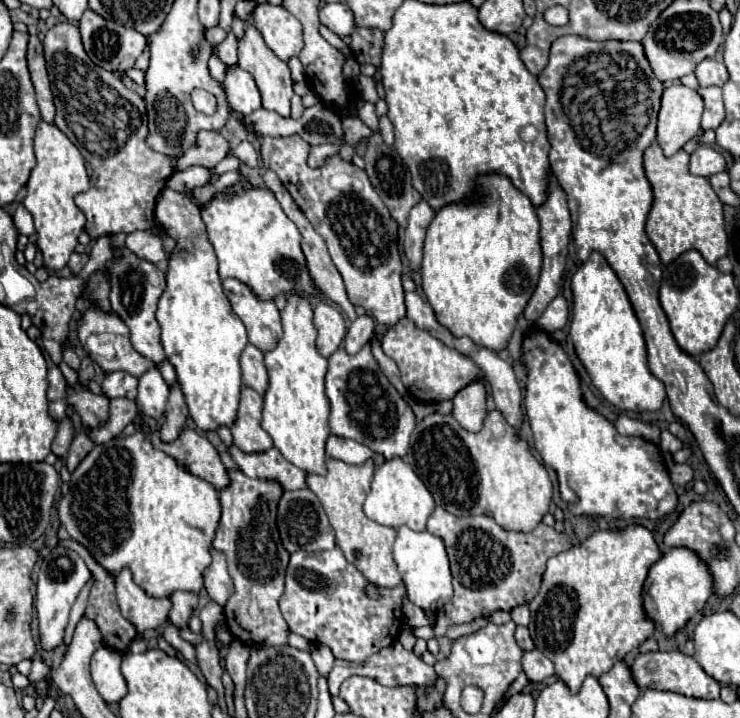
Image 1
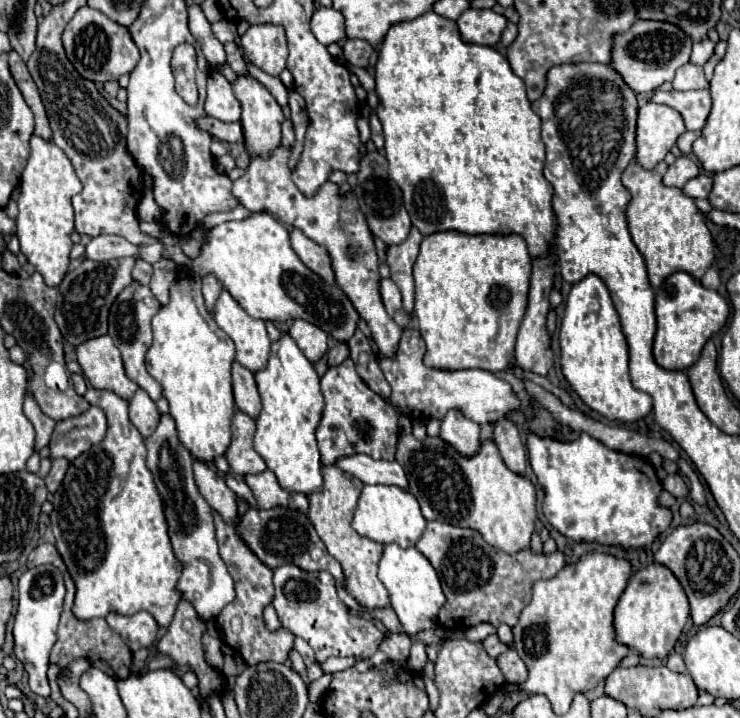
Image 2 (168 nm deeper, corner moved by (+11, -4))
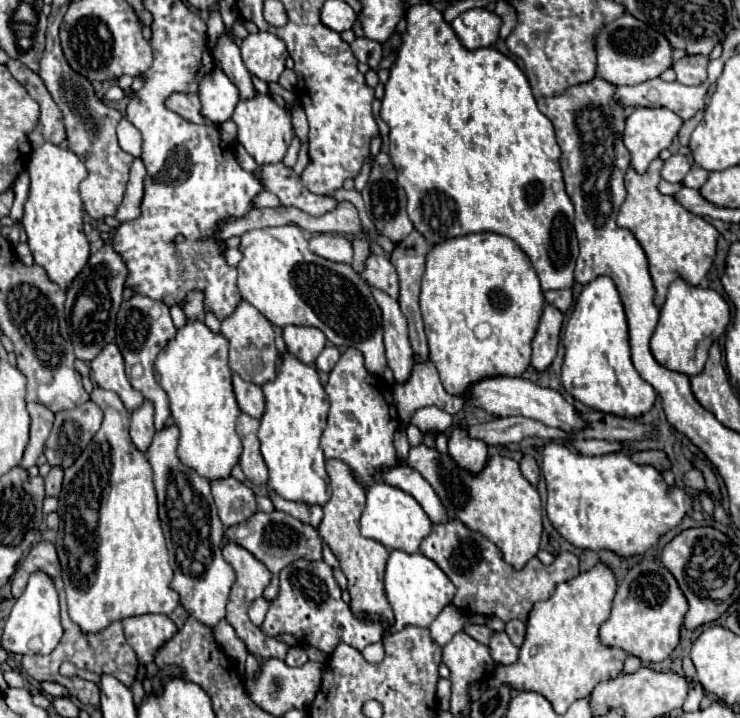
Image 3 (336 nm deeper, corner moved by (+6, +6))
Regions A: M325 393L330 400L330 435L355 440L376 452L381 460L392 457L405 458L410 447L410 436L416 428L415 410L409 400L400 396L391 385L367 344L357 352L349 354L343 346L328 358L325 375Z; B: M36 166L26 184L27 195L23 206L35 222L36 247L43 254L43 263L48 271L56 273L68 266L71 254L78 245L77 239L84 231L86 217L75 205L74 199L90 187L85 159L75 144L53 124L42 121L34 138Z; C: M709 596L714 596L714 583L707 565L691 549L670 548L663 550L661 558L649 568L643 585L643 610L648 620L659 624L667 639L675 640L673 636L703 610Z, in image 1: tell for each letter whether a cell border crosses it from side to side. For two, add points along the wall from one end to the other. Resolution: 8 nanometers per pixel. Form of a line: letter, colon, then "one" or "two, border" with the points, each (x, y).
A: one
B: one
C: one

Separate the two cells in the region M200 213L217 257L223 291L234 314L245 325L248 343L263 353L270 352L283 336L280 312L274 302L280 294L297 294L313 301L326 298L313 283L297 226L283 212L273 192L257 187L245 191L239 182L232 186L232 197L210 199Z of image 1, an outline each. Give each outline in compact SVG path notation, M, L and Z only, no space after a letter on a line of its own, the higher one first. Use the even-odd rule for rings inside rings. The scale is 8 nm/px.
M240 183L232 186L232 197L210 199L200 211L209 243L217 257L218 273L223 281L236 278L262 301L274 301L280 294L297 294L317 301L326 295L313 283L306 258L301 249L302 236L297 226L267 188L251 187L247 191Z
M236 278L222 281L223 291L235 315L245 325L248 343L267 353L283 336L280 312L274 301L262 301Z

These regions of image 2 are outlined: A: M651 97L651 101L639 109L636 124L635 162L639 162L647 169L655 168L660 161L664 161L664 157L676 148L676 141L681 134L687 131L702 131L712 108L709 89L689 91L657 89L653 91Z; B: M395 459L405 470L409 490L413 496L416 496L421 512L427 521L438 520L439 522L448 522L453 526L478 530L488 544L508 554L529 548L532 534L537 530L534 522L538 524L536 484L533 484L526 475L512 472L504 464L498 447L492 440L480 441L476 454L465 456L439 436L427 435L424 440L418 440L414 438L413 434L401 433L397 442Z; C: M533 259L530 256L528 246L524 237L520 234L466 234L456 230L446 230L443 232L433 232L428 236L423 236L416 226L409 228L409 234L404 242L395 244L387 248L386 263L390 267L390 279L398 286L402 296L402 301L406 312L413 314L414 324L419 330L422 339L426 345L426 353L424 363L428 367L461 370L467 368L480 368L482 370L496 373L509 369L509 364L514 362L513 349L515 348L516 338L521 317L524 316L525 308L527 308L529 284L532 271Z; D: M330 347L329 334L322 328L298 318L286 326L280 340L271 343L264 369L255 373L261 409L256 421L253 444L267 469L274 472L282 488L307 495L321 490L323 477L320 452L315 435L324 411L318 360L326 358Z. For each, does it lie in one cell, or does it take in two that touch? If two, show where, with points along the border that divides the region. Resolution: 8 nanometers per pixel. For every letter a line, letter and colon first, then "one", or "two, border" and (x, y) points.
A: two, border (651, 101), (671, 105), (681, 115), (687, 130)
B: one
C: two, border (423, 236), (412, 266), (414, 281), (413, 313)
D: two, border (285, 328), (301, 352), (316, 366)

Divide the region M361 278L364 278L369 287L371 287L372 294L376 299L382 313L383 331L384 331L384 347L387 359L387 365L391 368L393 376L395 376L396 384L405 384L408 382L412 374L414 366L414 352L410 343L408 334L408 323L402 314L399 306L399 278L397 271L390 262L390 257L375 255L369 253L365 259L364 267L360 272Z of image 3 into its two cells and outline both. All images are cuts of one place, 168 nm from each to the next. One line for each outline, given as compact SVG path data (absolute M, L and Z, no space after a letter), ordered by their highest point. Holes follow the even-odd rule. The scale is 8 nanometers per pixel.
M369 253L360 275L369 287L378 288L394 300L399 299L399 278L390 257Z
M371 287L371 291L382 313L387 365L395 376L395 383L405 384L414 366L408 323L401 312L398 300L394 300L378 288Z

